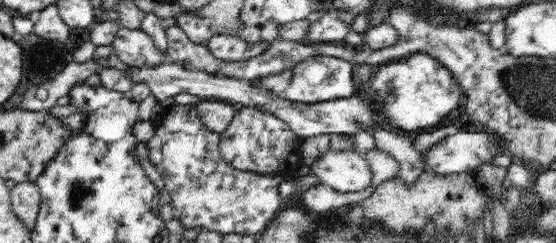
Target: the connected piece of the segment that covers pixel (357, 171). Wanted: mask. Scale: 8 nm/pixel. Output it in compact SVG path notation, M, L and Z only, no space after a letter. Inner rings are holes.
M328 150L313 167L303 165L295 176L315 175L336 192L360 192L370 188L374 173L360 152Z

